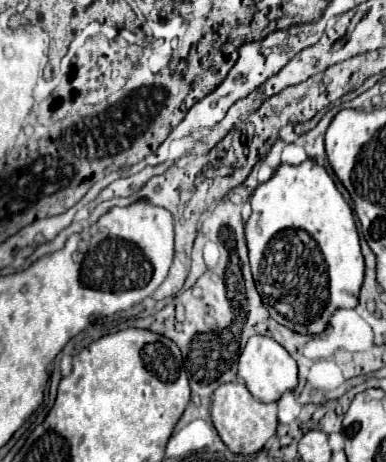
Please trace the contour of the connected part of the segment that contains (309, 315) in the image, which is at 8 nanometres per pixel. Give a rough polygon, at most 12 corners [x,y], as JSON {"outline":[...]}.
{"outline":[[313,159],[251,195],[253,279],[303,335],[355,307],[353,211]]}

